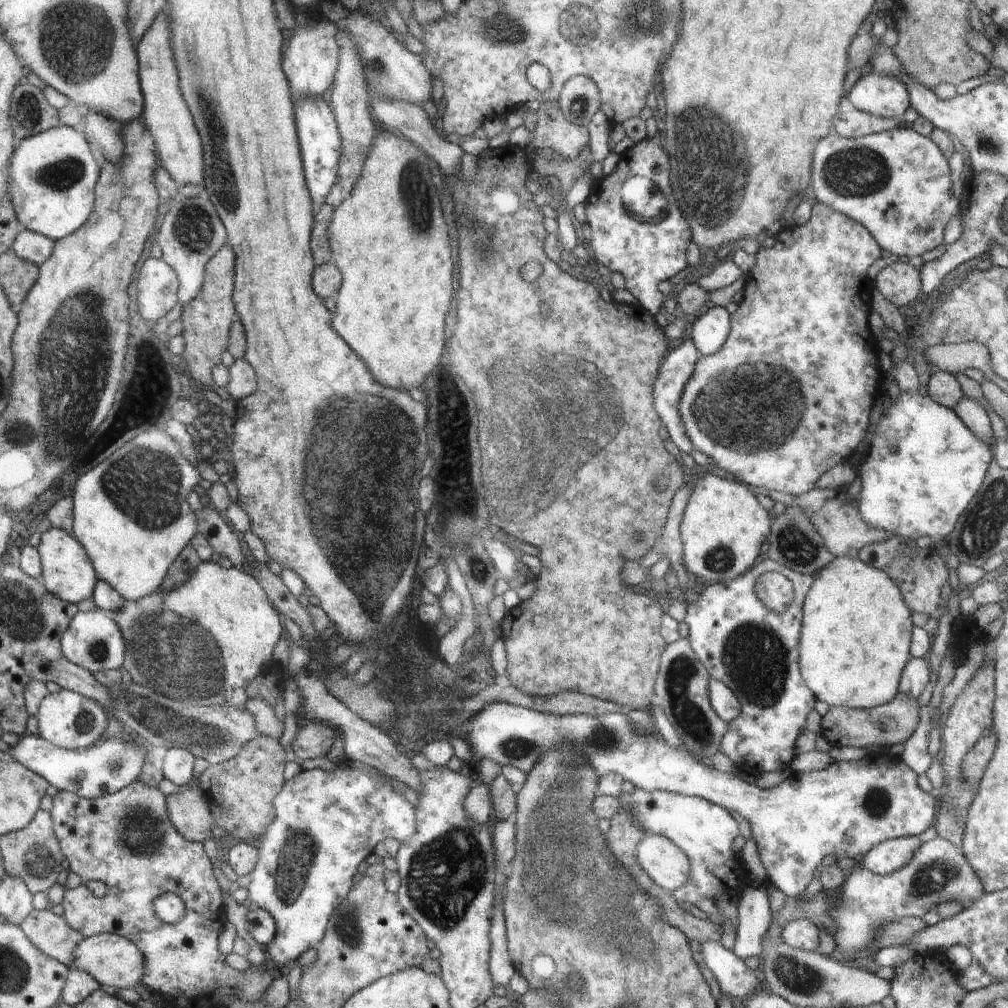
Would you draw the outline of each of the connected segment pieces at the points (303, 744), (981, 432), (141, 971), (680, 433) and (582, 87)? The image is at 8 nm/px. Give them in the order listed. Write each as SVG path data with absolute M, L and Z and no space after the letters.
M310 721L297 731L291 746L299 762L303 762L308 758L326 756L337 737L338 732L333 727L320 721Z
M964 395L953 409L957 411L962 422L971 431L978 434L979 440L986 441L988 444L994 442L988 411L977 400Z
M102 933L93 937L86 937L75 952L74 967L89 972L97 978L102 985L127 988L138 982L143 982L147 966L145 954L140 947L129 938L119 934Z
M686 338L678 348L670 351L669 356L666 357L665 364L662 365L661 373L657 374L656 384L653 386L653 402L656 404L656 411L661 416L662 422L665 422L669 437L678 446L681 454L691 454L694 449L688 435L685 433L679 404L684 387L691 379L699 357L700 354L697 352L697 348L693 345L691 339Z
M576 75L566 82L557 103L568 122L586 127L601 109L601 96L591 78Z

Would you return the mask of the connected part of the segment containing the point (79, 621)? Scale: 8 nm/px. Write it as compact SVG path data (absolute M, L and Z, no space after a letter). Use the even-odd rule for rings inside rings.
M98 610L79 612L73 624L67 630L62 641L64 654L74 663L88 669L100 672L103 670L118 670L125 666L128 643L123 628L112 614Z

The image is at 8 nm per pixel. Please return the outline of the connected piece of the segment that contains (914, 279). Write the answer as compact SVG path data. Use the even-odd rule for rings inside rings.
M901 261L889 262L878 273L875 287L888 302L901 308L920 294L920 275L913 265Z

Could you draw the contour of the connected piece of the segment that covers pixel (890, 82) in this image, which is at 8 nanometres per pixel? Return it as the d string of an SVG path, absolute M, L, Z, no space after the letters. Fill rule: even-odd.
M874 71L856 81L846 100L862 112L899 119L903 118L910 102L905 83Z

